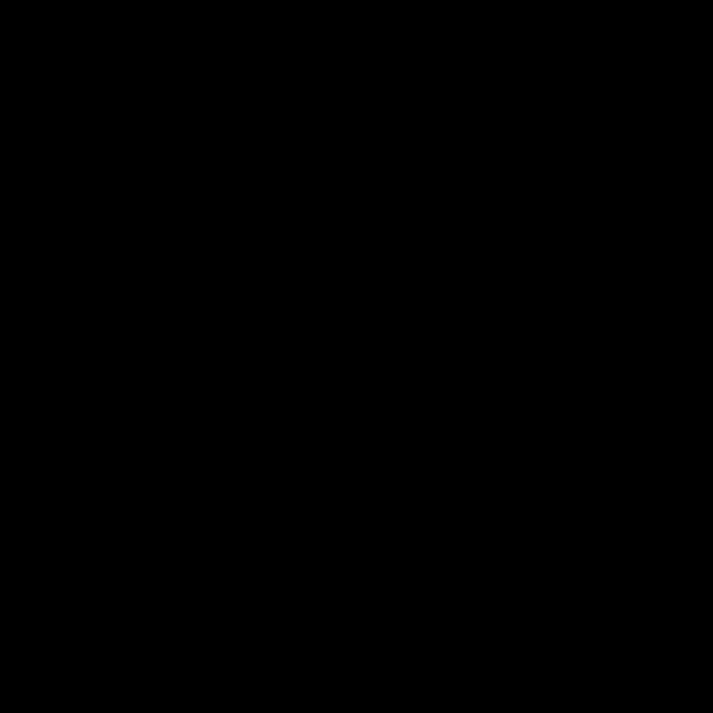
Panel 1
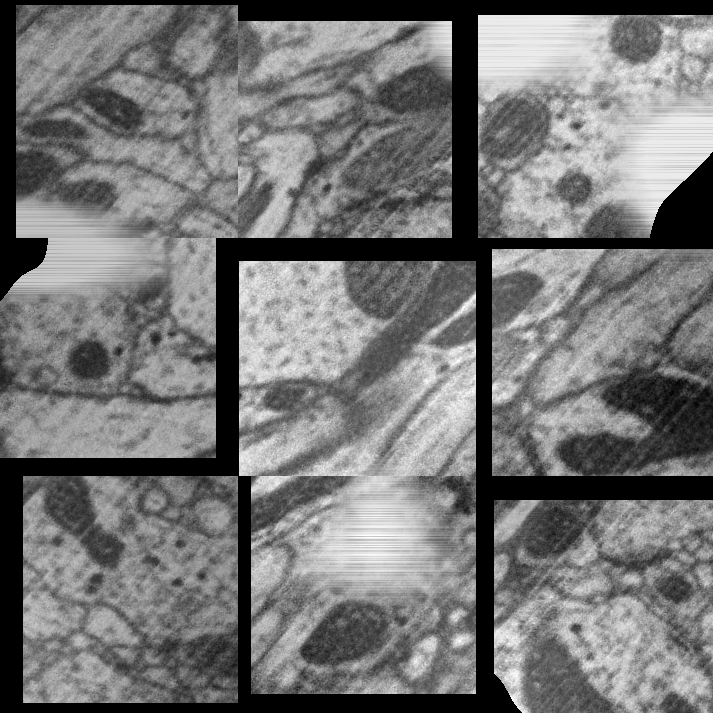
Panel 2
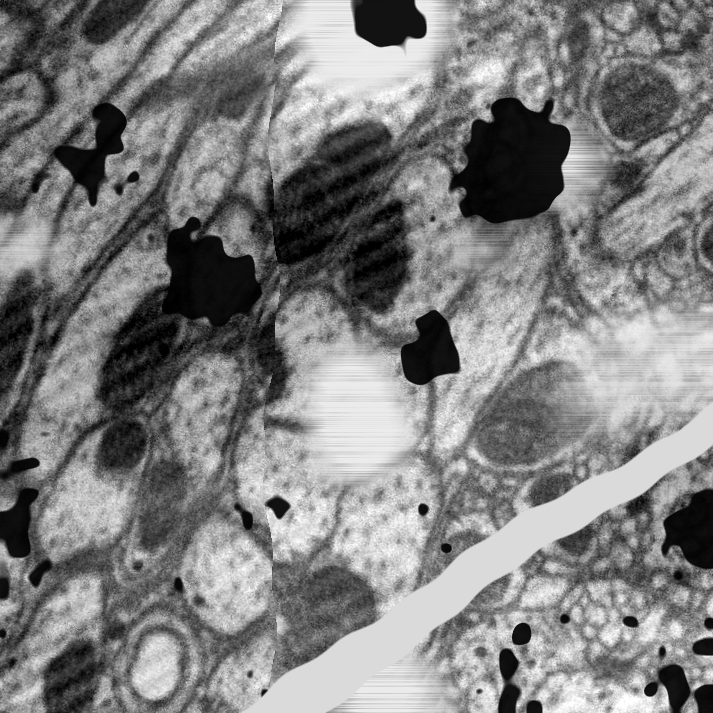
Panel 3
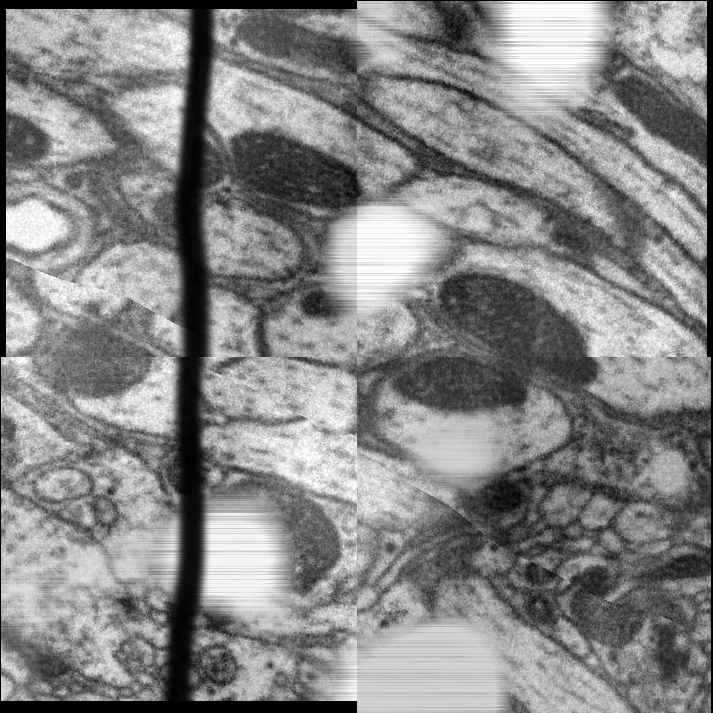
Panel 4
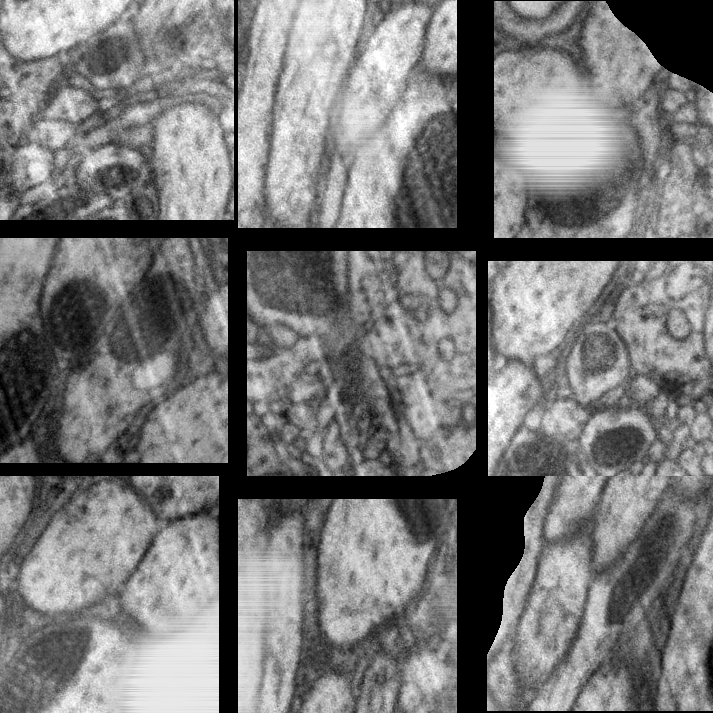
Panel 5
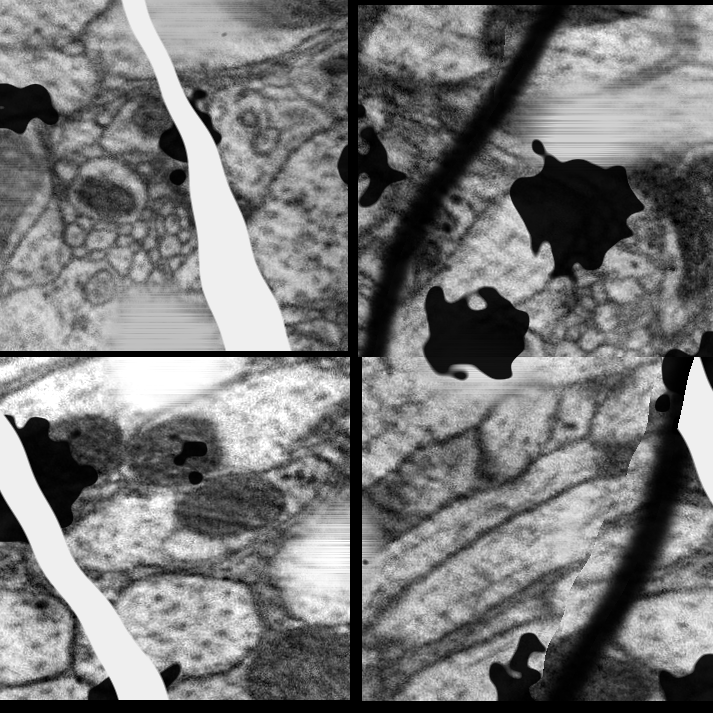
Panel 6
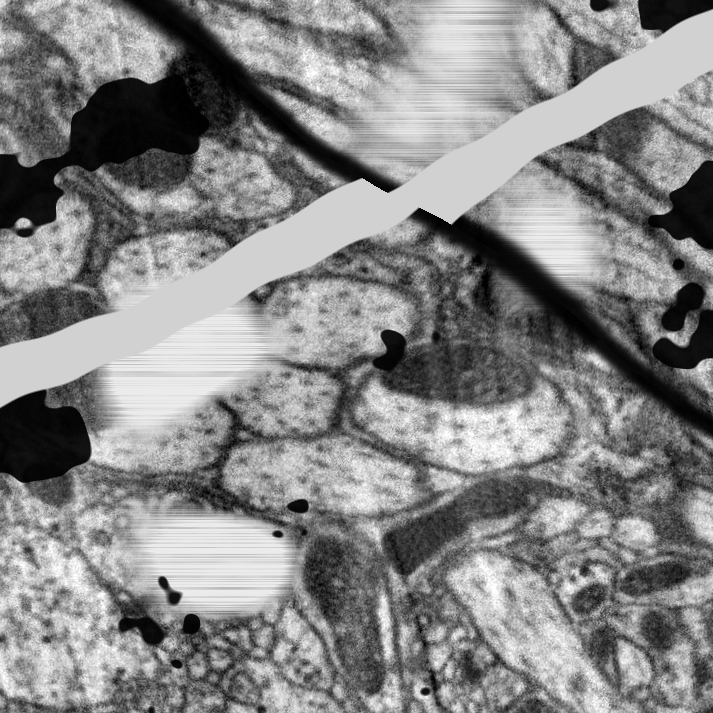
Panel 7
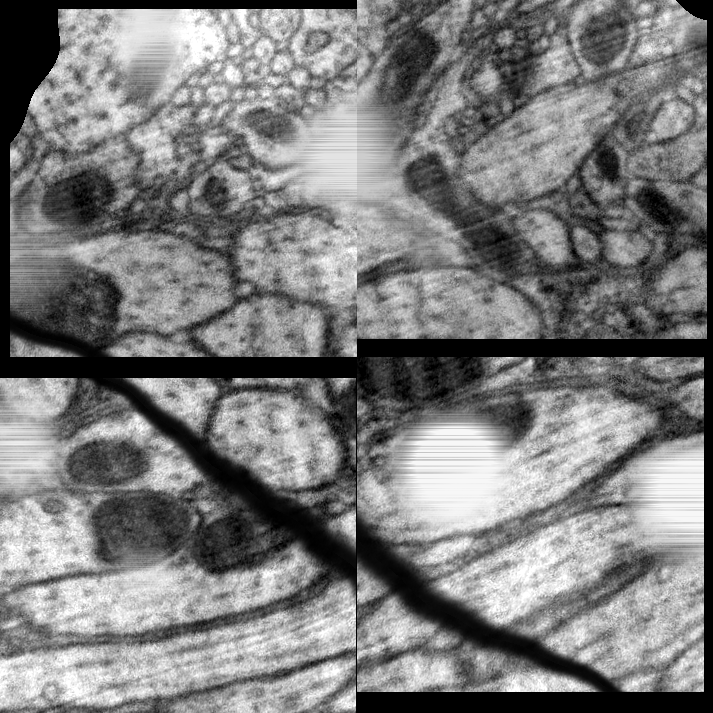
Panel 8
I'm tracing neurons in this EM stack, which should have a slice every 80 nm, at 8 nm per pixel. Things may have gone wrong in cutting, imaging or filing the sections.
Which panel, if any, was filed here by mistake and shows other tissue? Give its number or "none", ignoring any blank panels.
2

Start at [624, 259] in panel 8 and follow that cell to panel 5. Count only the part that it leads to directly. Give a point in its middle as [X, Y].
[33, 165]

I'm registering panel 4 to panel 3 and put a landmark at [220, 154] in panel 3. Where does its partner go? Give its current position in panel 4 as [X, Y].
[511, 227]

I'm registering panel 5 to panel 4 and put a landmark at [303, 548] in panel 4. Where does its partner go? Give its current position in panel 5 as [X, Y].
[285, 278]

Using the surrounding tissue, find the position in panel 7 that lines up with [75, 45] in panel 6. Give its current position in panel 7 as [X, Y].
[253, 439]

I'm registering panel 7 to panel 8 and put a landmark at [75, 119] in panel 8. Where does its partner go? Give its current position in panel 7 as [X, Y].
[28, 554]

